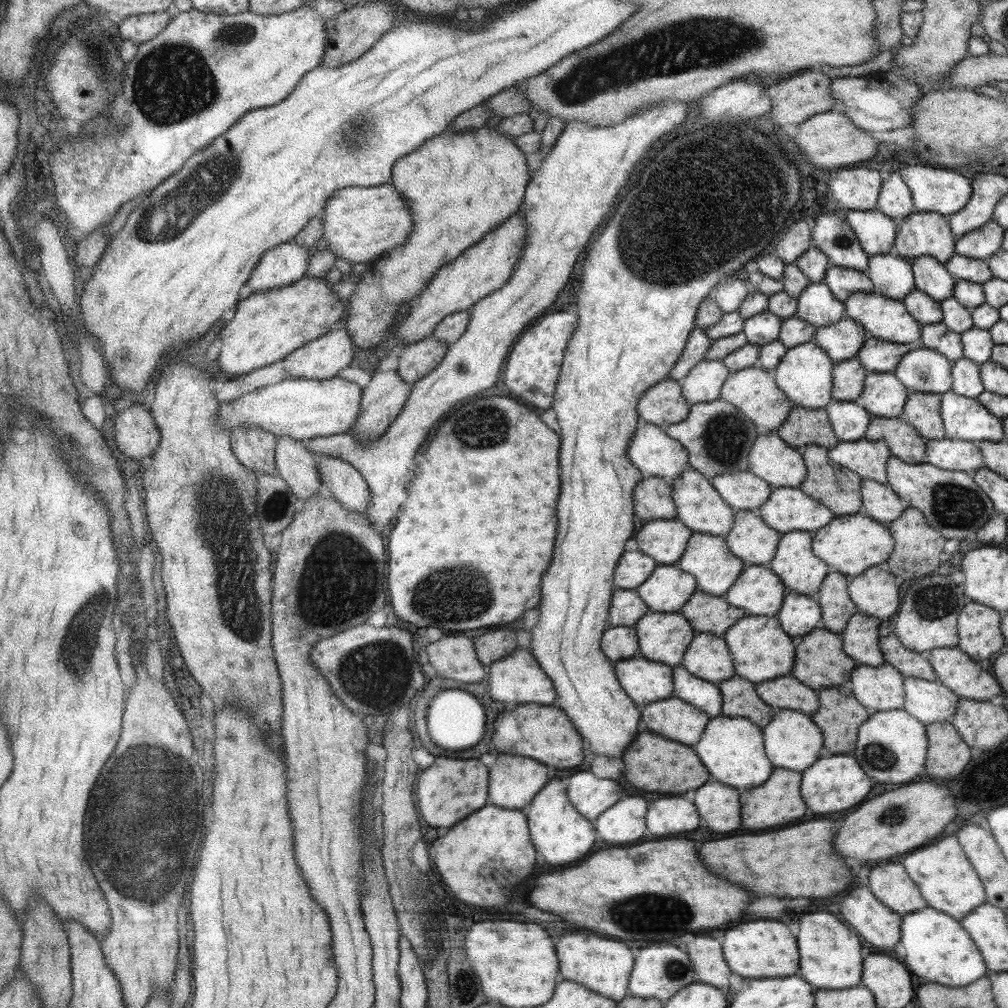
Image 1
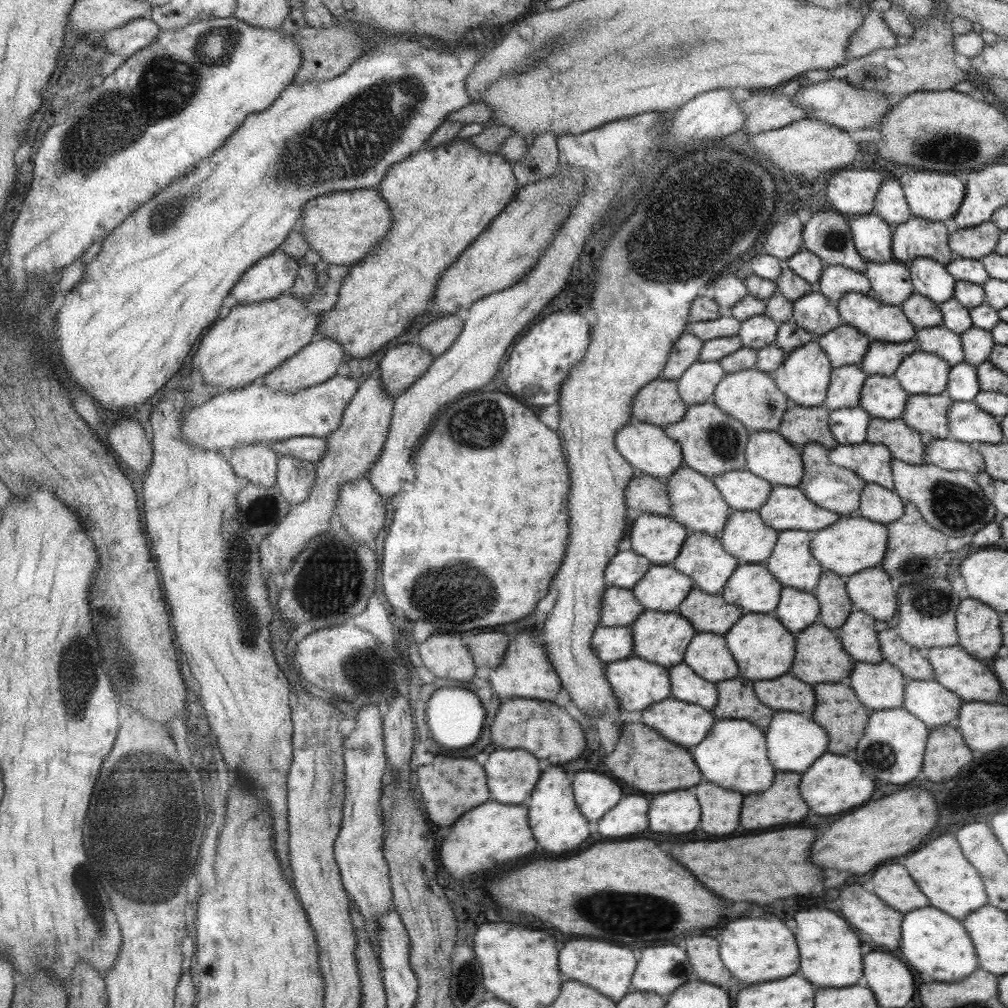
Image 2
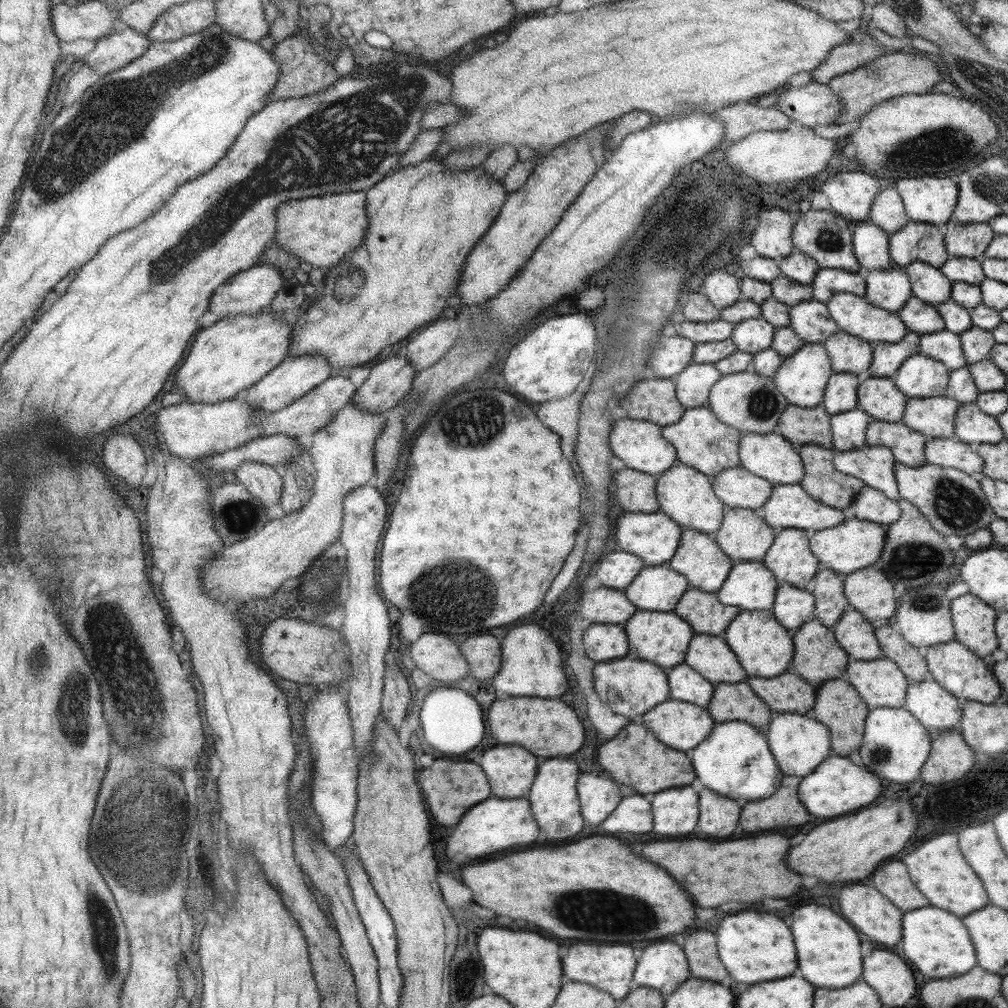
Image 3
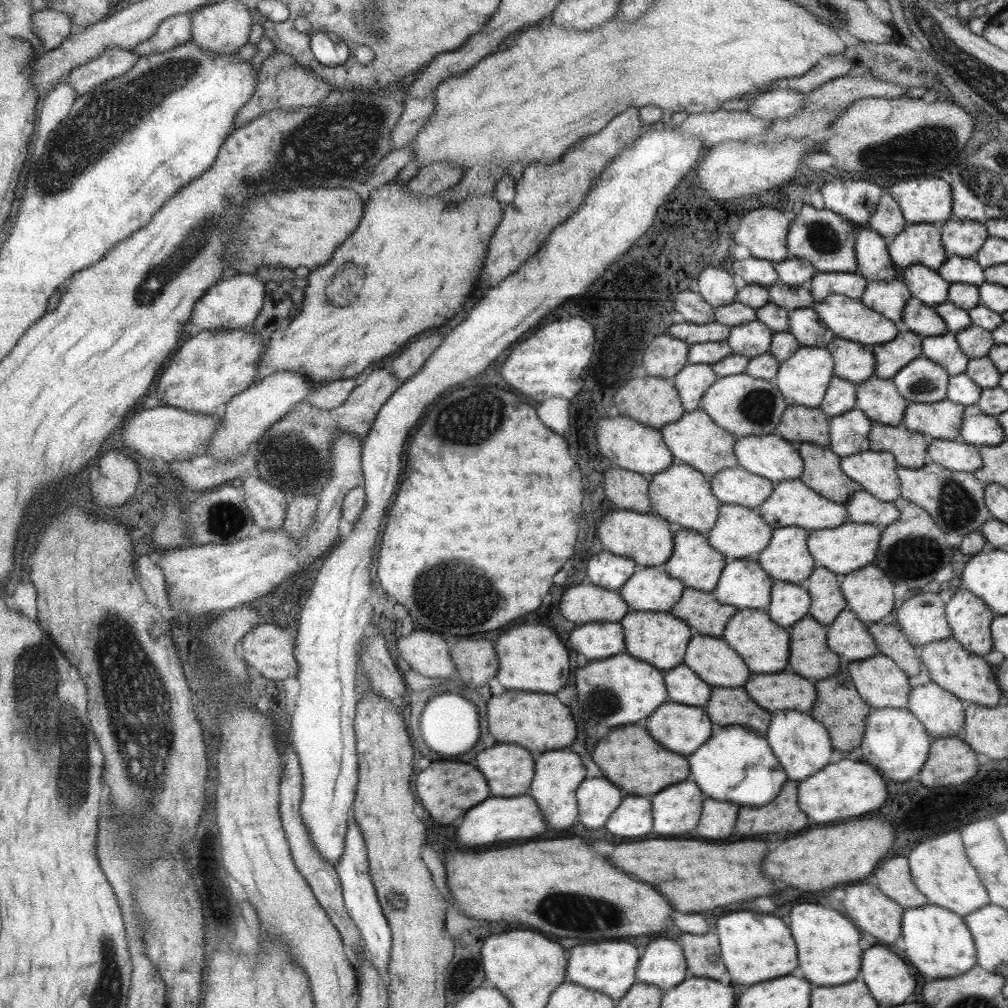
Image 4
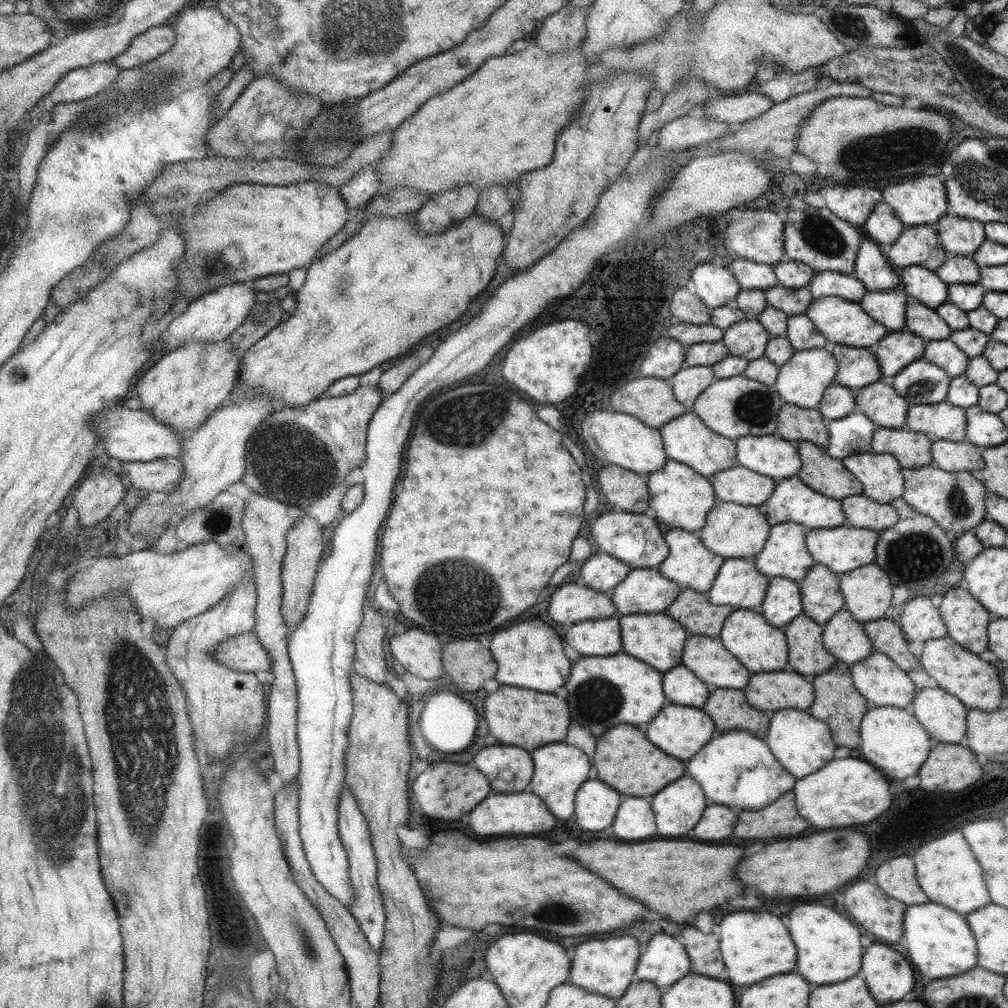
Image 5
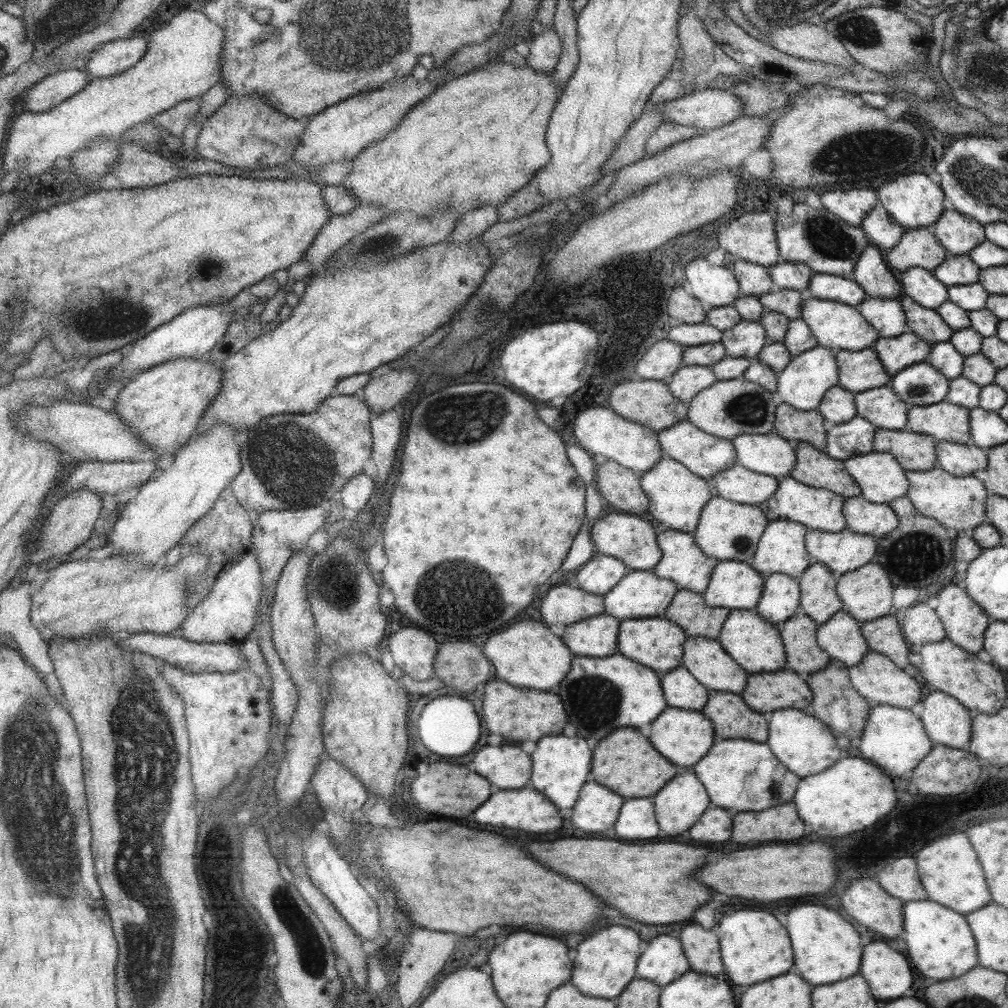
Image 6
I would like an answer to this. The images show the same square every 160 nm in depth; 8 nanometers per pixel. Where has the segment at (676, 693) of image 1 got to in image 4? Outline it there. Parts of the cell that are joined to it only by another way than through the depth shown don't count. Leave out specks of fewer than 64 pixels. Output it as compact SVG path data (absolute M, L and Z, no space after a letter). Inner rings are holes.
M683 663L662 673L668 700L685 706L704 708L712 686L705 684Z

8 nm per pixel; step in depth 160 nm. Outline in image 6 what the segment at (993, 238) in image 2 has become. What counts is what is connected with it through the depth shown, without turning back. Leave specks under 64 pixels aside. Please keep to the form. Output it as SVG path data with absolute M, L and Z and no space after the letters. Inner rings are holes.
M953 208L944 209L930 229L939 244L953 255L965 255L986 239L984 225Z

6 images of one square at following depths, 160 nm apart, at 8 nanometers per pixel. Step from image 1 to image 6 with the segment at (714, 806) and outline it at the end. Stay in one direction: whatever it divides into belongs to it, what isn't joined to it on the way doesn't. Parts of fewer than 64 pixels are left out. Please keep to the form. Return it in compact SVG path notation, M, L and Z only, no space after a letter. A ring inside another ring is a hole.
M709 808L703 816L689 828L689 838L699 842L725 842L731 832L731 812L721 808Z

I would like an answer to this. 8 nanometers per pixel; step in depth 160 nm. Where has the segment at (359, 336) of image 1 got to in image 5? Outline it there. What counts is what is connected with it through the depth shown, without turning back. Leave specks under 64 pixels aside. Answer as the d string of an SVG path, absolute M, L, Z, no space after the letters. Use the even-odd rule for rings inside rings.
M472 214L465 220L438 232L437 234L424 234L422 230L416 230L414 224L408 220L401 220L399 216L374 216L368 220L360 229L342 242L342 244L330 253L325 253L322 257L313 260L308 266L304 283L295 291L296 307L294 313L286 321L274 324L269 332L256 341L247 351L242 353L240 374L237 374L237 382L228 396L228 405L239 403L241 398L255 398L256 396L268 396L271 401L273 411L290 407L301 407L309 404L311 400L319 396L324 396L326 390L341 378L362 375L373 367L380 366L383 362L397 358L405 354L413 344L425 338L427 334L435 332L437 328L457 320L461 314L467 314L465 308L471 308L471 300L478 298L484 291L487 282L494 274L496 263L503 253L505 234L501 227L495 222L485 220L480 214Z

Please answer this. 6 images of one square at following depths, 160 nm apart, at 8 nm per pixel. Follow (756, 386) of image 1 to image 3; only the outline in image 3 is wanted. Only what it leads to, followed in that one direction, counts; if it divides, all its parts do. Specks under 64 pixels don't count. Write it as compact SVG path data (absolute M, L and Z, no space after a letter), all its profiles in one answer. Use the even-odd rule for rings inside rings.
M750 369L736 374L722 375L710 388L705 404L719 422L736 428L742 434L773 432L780 415L787 406L788 402L777 390L773 379L757 375Z

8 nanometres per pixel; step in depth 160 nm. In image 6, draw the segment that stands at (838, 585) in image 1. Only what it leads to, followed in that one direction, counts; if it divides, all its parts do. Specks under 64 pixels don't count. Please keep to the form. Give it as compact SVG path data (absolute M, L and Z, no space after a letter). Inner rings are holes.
M811 561L798 577L798 611L820 625L829 620L834 612L843 610L843 604L836 593L836 579L837 575L824 564Z

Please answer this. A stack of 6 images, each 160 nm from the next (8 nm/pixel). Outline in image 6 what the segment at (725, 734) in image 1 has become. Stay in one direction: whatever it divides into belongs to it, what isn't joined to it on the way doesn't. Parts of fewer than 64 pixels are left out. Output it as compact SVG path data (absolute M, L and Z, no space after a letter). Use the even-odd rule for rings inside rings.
M745 738L715 739L709 752L693 766L693 772L705 786L711 804L715 804L717 808L759 812L769 806L789 802L799 782L797 775L787 772L775 758L766 743Z

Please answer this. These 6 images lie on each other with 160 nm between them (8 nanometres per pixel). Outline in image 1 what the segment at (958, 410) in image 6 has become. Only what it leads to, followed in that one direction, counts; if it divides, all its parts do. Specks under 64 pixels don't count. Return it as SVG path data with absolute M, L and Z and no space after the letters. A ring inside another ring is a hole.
M910 391L902 411L902 418L926 439L945 438L940 416L942 395Z

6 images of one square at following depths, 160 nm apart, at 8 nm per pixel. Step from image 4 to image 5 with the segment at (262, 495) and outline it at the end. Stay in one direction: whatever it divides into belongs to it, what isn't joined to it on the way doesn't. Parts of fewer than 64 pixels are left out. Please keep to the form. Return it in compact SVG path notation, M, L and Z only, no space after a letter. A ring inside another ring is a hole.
M252 493L247 497L246 502L242 514L241 528L244 532L243 547L252 563L252 577L254 578L256 592L255 624L252 633L267 653L270 660L269 671L273 674L269 696L267 696L267 742L274 760L274 770L280 775L282 785L286 785L298 776L300 758L296 739L298 694L288 657L289 636L280 612L282 593L280 570L282 558L286 551L284 537L287 531L291 530L298 519L304 515L305 510L268 496L259 496Z

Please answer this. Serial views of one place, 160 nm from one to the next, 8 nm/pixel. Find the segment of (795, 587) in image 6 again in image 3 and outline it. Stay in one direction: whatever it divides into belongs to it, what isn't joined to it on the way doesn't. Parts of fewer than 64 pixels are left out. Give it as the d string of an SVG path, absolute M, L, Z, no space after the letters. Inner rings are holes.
M782 583L776 588L770 611L783 628L799 628L813 617L814 596L805 589Z

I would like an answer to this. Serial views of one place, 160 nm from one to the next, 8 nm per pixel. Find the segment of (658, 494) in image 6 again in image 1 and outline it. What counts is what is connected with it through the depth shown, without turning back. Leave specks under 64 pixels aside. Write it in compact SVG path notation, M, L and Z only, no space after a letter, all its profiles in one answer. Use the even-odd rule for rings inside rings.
M687 468L670 482L671 498L676 508L674 516L681 524L693 532L701 532L711 536L724 536L729 532L734 521L734 510L719 496L709 478L702 476L695 469Z

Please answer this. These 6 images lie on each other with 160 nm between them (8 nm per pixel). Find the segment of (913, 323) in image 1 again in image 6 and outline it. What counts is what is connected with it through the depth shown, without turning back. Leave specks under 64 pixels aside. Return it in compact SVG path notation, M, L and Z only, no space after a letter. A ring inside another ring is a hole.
M805 295L800 317L805 321L811 334L817 340L817 345L827 349L864 350L865 348L871 348L879 337L877 331L860 315L857 308L832 300L819 300Z

